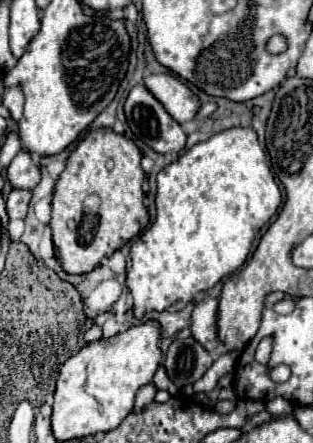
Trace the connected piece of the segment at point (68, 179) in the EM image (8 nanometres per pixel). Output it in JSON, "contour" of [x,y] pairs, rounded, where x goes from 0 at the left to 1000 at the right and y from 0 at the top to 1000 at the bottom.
{"contour":[[[323,287],[284,296],[252,318],[176,418],[157,503],[176,562],[214,616],[259,621],[297,612],[329,580],[387,562],[470,512],[476,481],[457,458],[457,409],[463,391],[450,381],[450,341],[399,305],[380,305],[348,287]]]}

